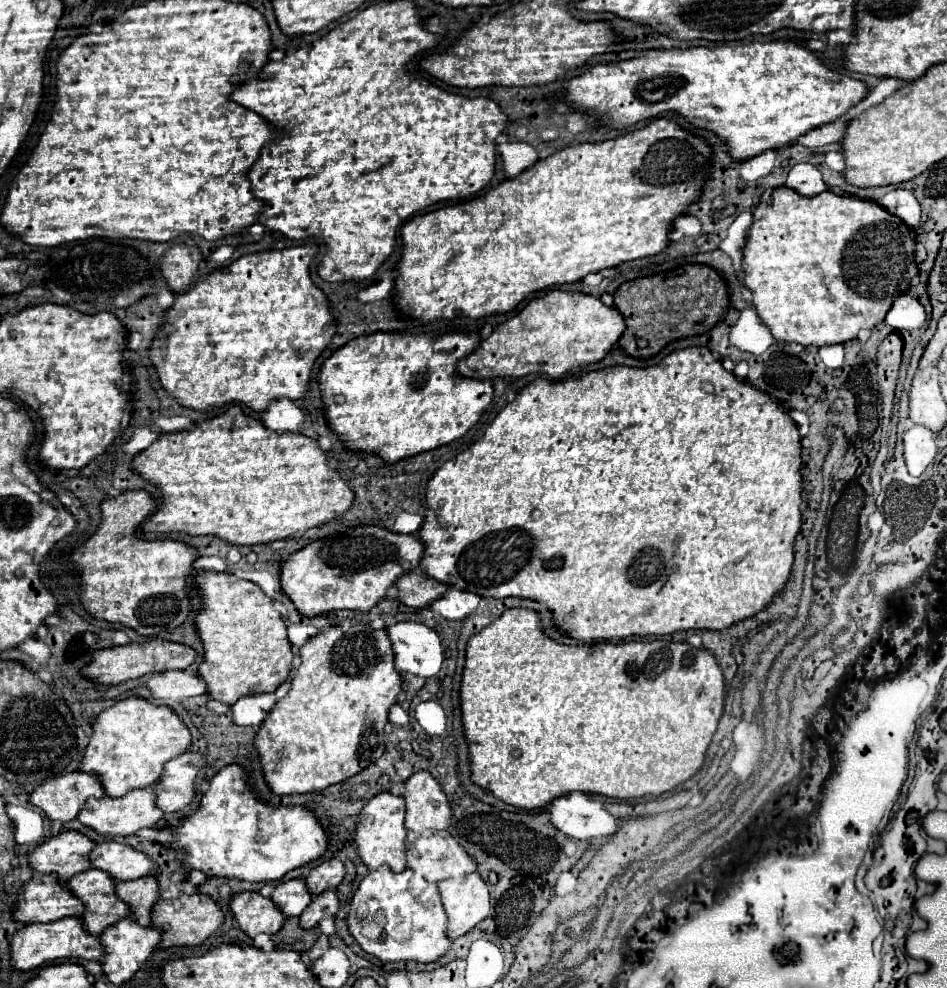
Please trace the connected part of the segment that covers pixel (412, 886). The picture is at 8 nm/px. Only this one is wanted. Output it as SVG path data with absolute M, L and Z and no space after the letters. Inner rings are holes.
M388 868L370 872L352 896L346 922L360 948L382 962L434 962L450 946L446 938L448 920L436 884L410 872L394 874Z

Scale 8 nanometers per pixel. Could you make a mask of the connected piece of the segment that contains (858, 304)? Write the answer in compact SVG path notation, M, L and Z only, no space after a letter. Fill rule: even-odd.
M780 186L772 190L770 202L760 200L756 204L752 216L754 222L742 248L744 286L752 292L752 306L774 340L802 346L856 340L862 328L872 330L884 320L892 300L904 294L910 288L910 280L918 276L918 266L912 260L916 246L916 240L910 236L912 228L868 200L840 198L828 190L806 198Z

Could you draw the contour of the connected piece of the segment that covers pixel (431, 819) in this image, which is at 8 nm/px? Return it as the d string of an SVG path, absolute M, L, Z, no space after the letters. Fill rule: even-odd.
M414 772L406 780L406 790L402 794L406 804L404 826L412 832L424 830L444 830L452 816L448 808L448 798L442 786L428 772Z

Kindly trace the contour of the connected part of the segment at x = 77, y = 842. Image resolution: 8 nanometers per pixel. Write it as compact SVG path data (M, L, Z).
M60 832L28 852L28 866L36 872L54 872L60 882L68 882L78 872L88 870L88 852L94 842L80 832Z

